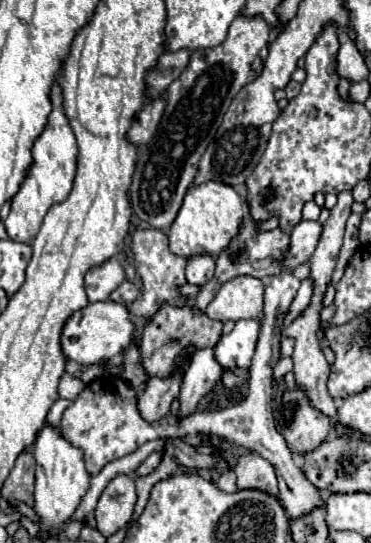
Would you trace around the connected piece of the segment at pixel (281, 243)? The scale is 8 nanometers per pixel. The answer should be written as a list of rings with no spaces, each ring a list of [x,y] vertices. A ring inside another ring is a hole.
[[[245,213],[239,233],[231,239],[231,243],[217,257],[215,275],[205,285],[201,285],[201,291],[199,291],[197,299],[195,299],[195,305],[199,309],[205,309],[209,305],[209,301],[213,299],[213,293],[217,293],[217,289],[225,281],[229,281],[229,279],[233,279],[237,275],[251,275],[251,277],[257,277],[257,279],[265,279],[265,277],[271,277],[271,275],[281,273],[283,269],[279,269],[277,261],[281,259],[281,255],[283,255],[283,251],[287,247],[289,247],[289,237],[285,235],[285,231],[281,227],[271,229],[271,231],[261,231],[259,229],[259,223],[249,213]]]

